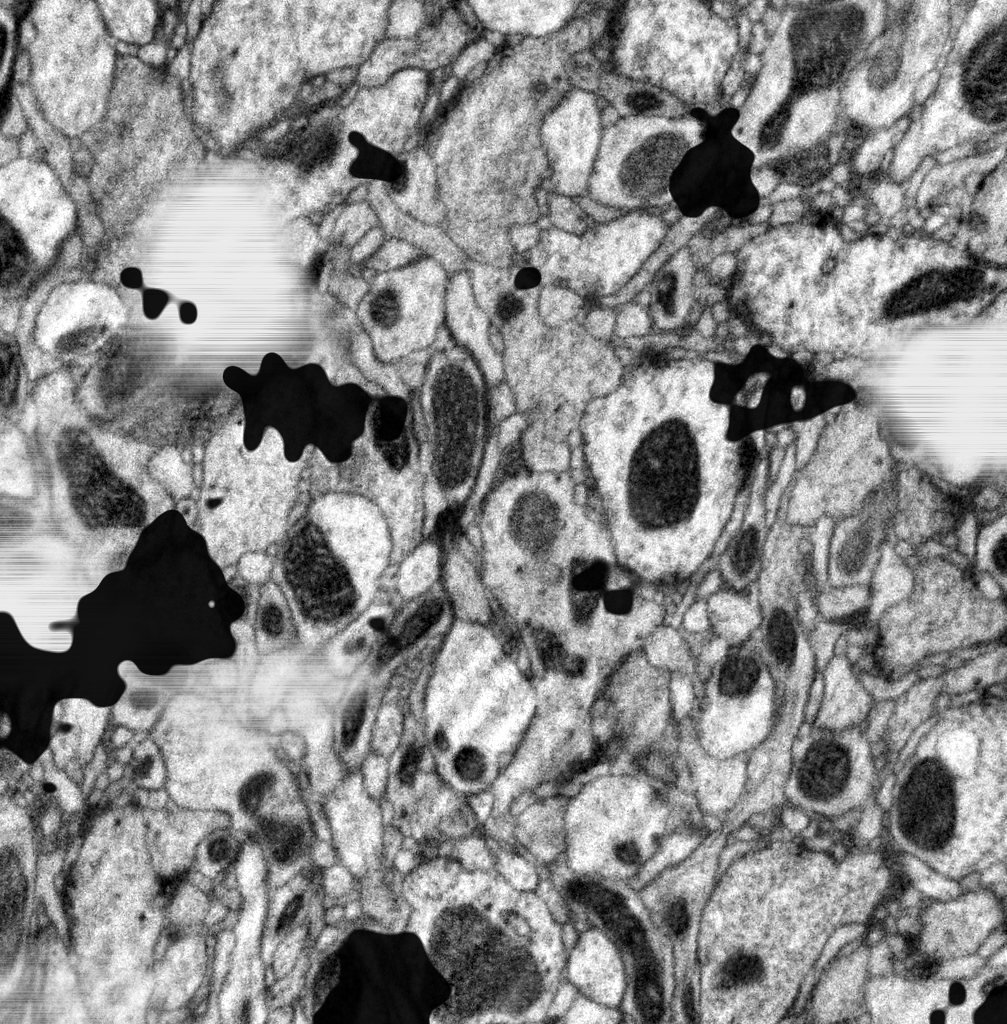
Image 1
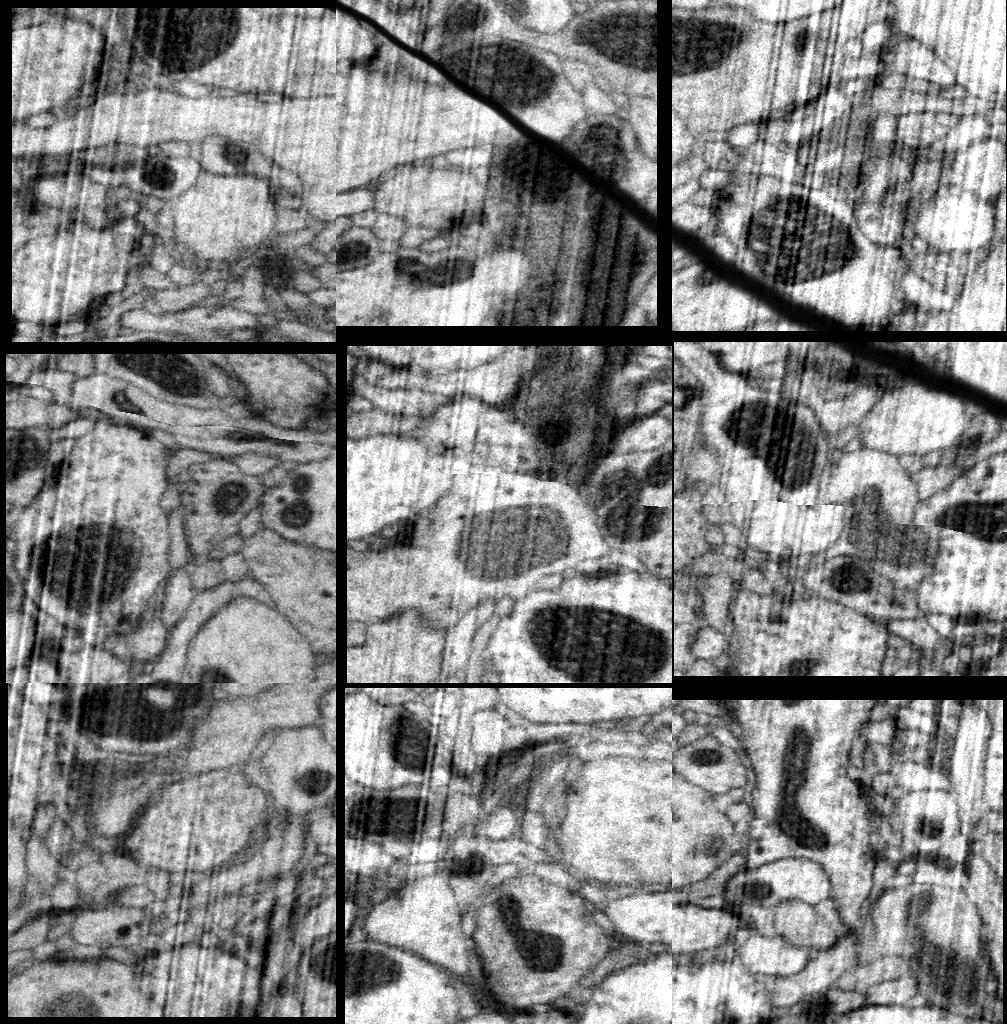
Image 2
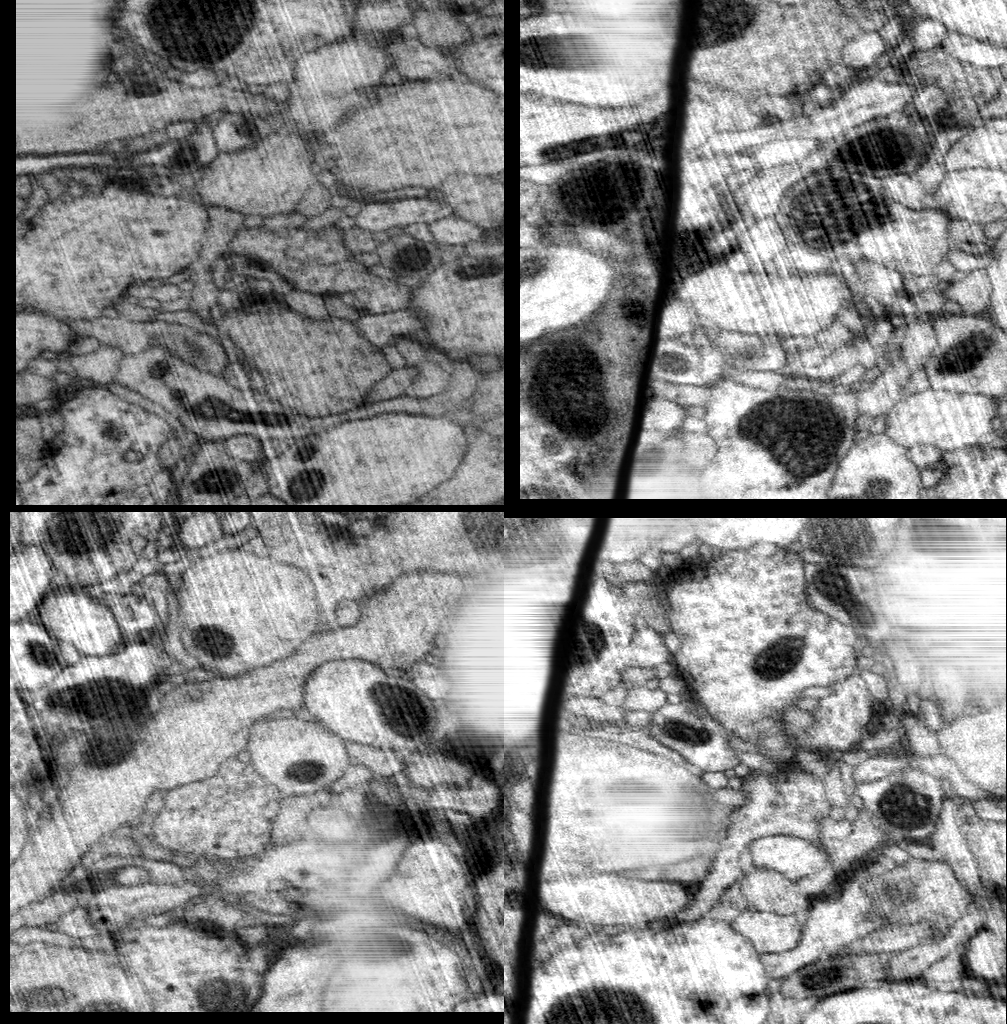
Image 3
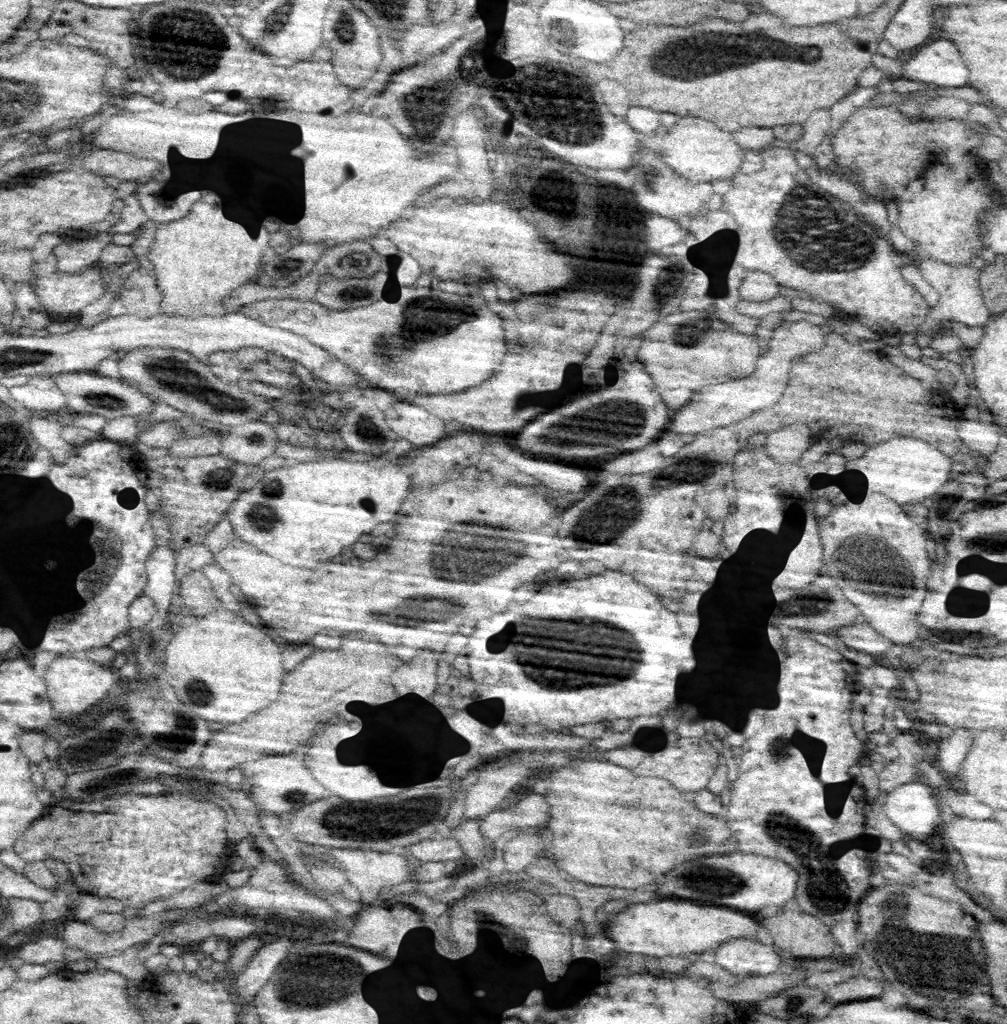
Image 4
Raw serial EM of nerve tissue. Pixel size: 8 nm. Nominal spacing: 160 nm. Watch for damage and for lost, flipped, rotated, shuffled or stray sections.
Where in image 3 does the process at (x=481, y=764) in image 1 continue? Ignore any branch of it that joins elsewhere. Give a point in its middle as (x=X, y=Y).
(x=364, y=465)

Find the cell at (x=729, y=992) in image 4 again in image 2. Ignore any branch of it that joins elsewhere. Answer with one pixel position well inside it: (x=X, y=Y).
(x=821, y=972)

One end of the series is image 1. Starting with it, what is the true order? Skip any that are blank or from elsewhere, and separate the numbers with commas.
1, 4, 2, 3

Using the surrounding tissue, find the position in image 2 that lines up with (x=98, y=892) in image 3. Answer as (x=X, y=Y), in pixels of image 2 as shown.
(x=105, y=897)

